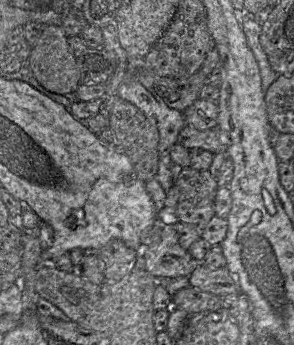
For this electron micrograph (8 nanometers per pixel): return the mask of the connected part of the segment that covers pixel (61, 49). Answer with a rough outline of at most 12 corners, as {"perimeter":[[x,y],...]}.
{"perimeter":[[47,24],[26,62],[48,91],[67,95],[80,72],[59,24]]}

